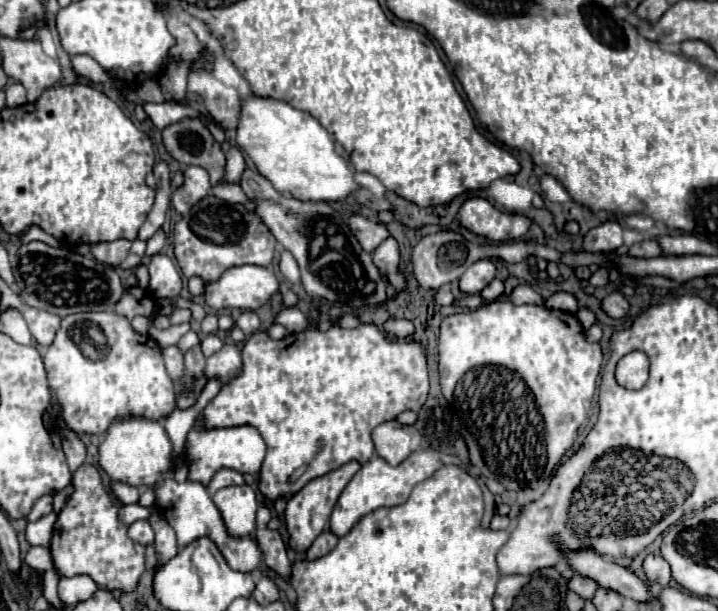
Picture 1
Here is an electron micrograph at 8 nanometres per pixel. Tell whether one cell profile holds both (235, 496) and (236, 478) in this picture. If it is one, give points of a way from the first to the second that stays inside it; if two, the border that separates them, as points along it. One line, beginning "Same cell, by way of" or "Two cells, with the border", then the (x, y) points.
Two cells, with the border (211, 496), (214, 496), (214, 493), (216, 493), (216, 491), (219, 491), (224, 487), (242, 486), (245, 483)

